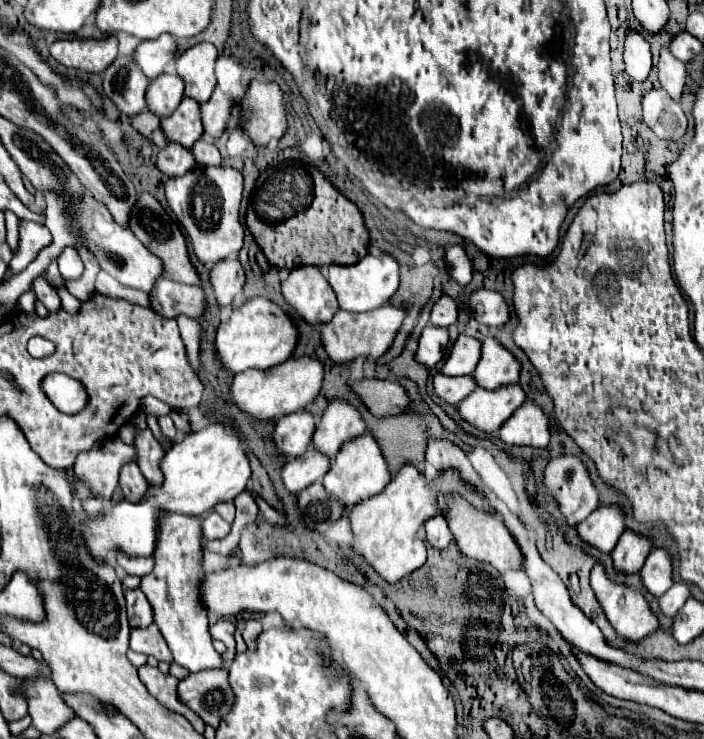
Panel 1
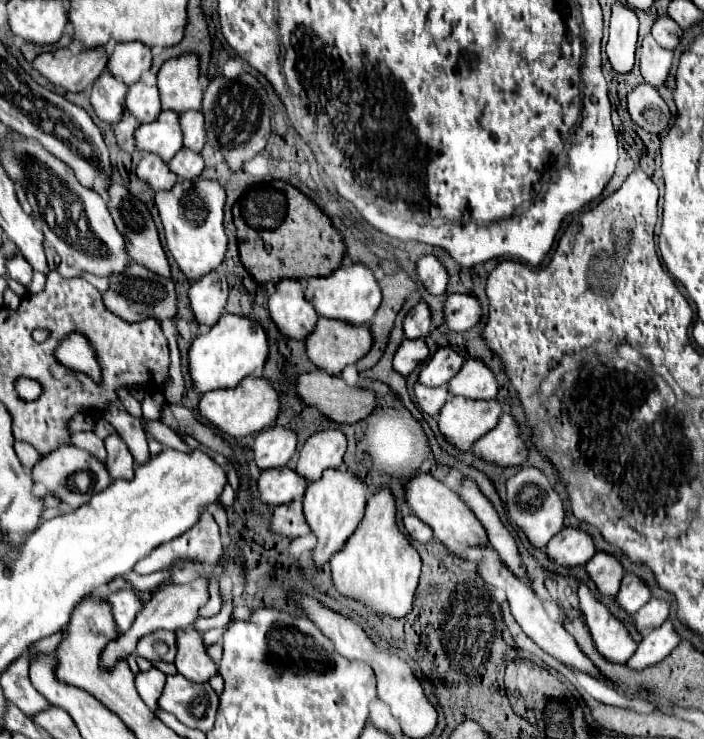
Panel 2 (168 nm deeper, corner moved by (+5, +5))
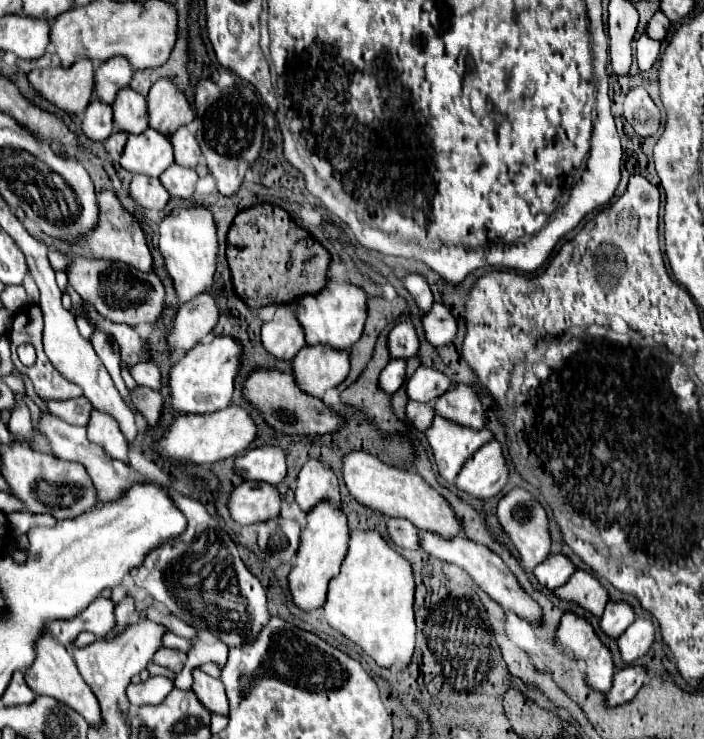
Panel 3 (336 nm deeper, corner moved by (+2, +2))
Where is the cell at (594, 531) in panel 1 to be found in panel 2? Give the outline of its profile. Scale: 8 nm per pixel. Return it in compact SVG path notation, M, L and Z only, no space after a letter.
M563 528L547 544L547 558L557 566L575 568L595 556L595 546L589 534L579 528Z

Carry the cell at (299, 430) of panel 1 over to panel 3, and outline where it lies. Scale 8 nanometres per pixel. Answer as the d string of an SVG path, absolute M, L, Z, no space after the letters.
M264 445L236 457L236 471L246 481L278 485L286 477L286 453L276 445Z

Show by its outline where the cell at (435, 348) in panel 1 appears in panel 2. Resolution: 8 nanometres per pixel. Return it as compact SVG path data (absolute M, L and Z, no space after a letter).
M403 340L393 356L393 370L401 376L413 372L429 356L425 340Z

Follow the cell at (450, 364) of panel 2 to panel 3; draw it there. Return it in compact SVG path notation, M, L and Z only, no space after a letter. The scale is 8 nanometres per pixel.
M420 365L406 383L406 393L414 401L434 401L450 389L450 377L434 367Z

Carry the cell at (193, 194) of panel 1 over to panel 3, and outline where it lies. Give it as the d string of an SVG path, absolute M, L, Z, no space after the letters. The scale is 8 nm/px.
M176 207L160 221L160 253L166 269L174 281L178 301L186 303L198 293L212 287L216 257L218 257L218 229L208 207Z

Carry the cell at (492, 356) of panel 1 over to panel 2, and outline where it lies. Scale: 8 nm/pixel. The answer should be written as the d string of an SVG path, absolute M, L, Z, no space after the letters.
M467 360L463 368L449 380L447 390L453 396L491 400L497 396L497 380L481 360Z

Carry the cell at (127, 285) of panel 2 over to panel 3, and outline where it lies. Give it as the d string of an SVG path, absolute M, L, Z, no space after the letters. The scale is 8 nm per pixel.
M76 257L66 273L70 285L78 291L78 295L84 301L90 301L98 309L98 313L116 323L126 323L132 327L140 323L156 323L164 313L166 291L156 273L142 273L126 263L86 257Z

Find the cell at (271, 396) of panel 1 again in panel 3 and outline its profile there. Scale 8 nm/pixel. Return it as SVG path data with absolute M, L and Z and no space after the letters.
M230 403L226 409L220 409L216 413L188 413L180 415L166 431L166 435L154 445L158 453L164 457L170 457L172 461L194 461L194 463L216 463L220 459L238 455L244 451L256 437L256 423L250 417L250 413L240 407Z

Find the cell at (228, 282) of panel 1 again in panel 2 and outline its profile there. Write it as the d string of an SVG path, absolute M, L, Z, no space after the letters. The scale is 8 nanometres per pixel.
M217 272L199 278L189 288L193 318L199 326L213 326L225 312L227 280Z

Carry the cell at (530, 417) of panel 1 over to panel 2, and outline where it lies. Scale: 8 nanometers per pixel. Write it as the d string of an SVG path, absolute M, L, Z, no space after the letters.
M503 414L499 424L473 444L473 454L487 464L509 468L525 462L527 448L519 438L515 420L509 414Z

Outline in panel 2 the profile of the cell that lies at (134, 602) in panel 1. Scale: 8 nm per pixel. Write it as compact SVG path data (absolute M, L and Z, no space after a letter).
M127 588L127 590L121 590L121 592L105 594L105 600L111 606L111 614L113 614L117 630L127 632L127 628L135 620L135 614L141 610L141 600L139 600L137 592Z

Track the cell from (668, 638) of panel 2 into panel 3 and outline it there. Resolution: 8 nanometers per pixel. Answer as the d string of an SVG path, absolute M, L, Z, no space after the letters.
M640 663L622 667L614 675L614 685L606 695L608 697L608 705L620 705L620 703L630 701L638 693L638 689L644 685L646 673L648 673L648 667L640 665Z

